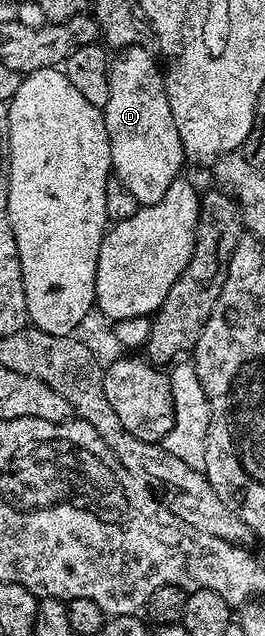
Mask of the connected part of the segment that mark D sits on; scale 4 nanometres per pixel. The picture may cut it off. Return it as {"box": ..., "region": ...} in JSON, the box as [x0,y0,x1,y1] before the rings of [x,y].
{"box":[104,46,184,206],"region":[[[131,46],[110,66],[110,93],[104,109],[110,139],[113,175],[136,198],[139,206],[155,204],[168,194],[168,186],[179,179],[184,165],[180,134],[166,97],[166,77],[146,46]]]}

